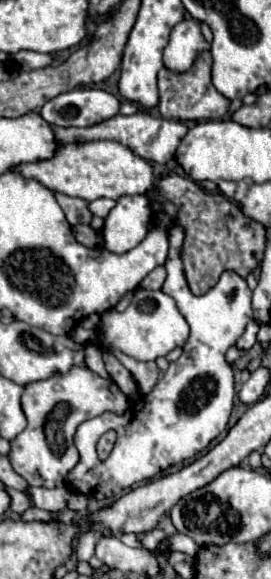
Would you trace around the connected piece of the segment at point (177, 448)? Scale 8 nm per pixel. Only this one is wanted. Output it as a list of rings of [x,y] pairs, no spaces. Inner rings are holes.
[[[178,223],[168,229],[168,241],[168,277],[162,291],[176,301],[180,313],[190,325],[190,337],[182,347],[184,351],[180,359],[170,363],[150,395],[134,401],[122,415],[106,411],[78,425],[74,433],[74,445],[78,449],[80,461],[68,473],[68,489],[72,493],[82,491],[92,503],[112,501],[120,497],[122,491],[156,477],[170,465],[178,465],[196,457],[228,425],[236,391],[234,371],[232,365],[226,363],[226,351],[238,341],[246,325],[252,321],[252,291],[248,289],[244,277],[234,271],[224,271],[210,291],[200,297],[192,295],[182,271],[184,229]],[[108,429],[114,429],[118,433],[118,439],[114,445],[114,453],[110,453],[108,459],[102,463],[96,455],[96,441]]]

